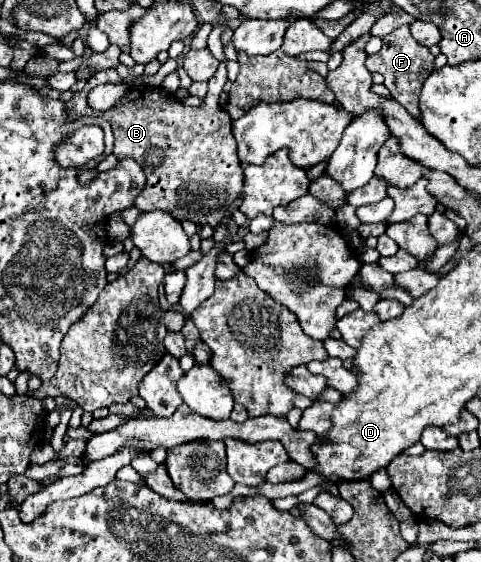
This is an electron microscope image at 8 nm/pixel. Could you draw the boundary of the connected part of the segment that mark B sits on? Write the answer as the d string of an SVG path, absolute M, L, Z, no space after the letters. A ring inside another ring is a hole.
M220 63L216 75L208 81L208 93L200 107L186 107L172 97L152 103L152 89L140 87L130 89L124 101L114 109L100 113L90 109L86 103L90 89L104 83L104 71L96 71L88 79L86 87L78 91L66 105L72 119L84 115L102 115L112 123L114 155L118 159L132 157L146 173L146 187L134 203L140 211L162 209L178 221L190 219L196 225L216 227L224 219L230 203L242 191L244 183L242 165L236 155L236 141L232 135L232 119L218 101L226 81L226 63Z

